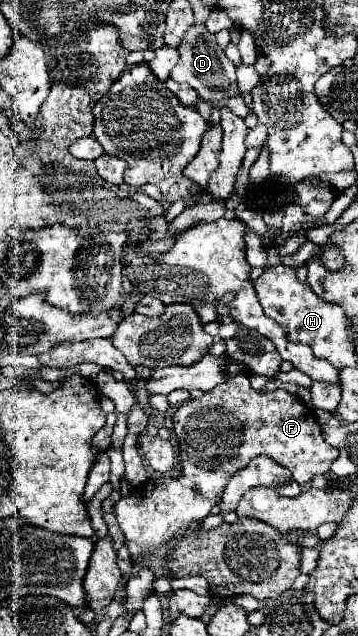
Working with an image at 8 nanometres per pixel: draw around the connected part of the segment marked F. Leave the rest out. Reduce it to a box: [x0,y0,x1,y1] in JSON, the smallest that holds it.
[115,374,339,562]

